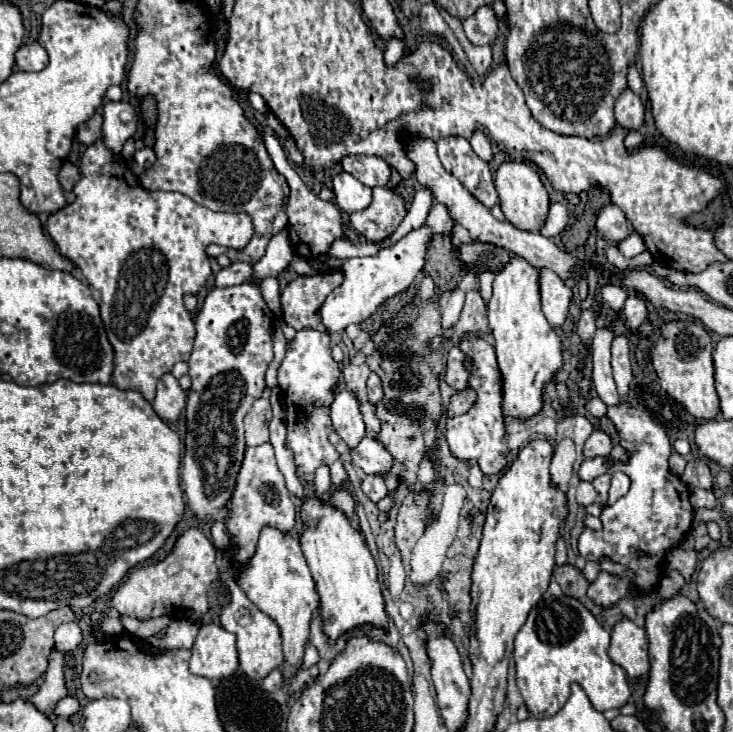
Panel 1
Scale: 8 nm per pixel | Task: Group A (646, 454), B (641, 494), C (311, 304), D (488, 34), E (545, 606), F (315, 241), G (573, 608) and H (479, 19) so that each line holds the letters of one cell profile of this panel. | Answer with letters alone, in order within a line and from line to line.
A B
C
D H
E G
F

